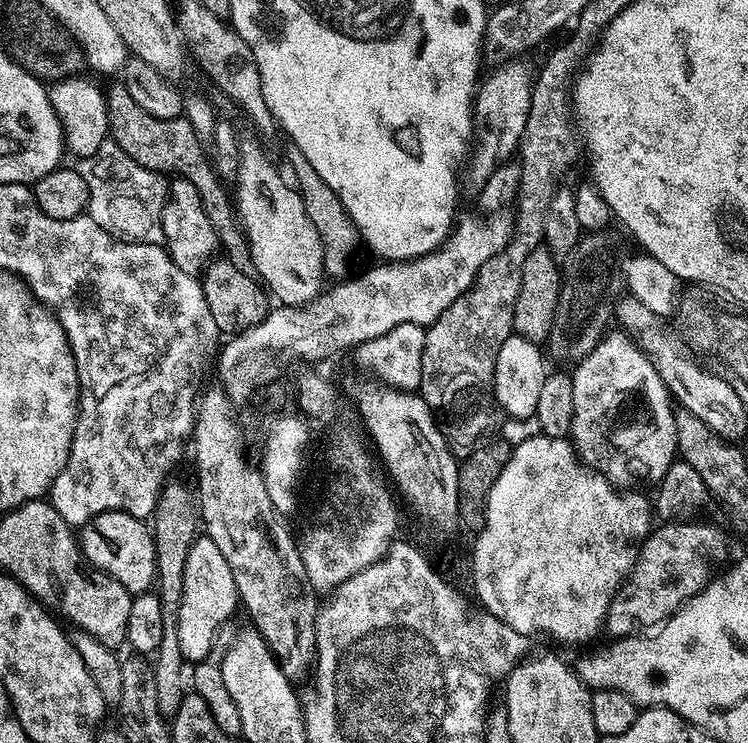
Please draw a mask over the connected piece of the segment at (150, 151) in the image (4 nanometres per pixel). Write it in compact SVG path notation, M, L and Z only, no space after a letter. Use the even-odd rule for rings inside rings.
M116 82L111 89L107 89L108 97L108 127L111 139L115 140L138 166L146 166L146 170L161 174L175 174L194 182L198 190L198 198L202 198L202 210L206 210L206 218L210 218L210 226L214 226L216 239L223 255L246 278L259 281L258 266L254 266L254 258L250 258L250 246L248 239L238 223L238 217L234 211L234 200L224 189L220 181L221 173L214 167L213 161L204 153L205 141L190 126L186 119L167 120L166 118L154 118L130 98L130 90L126 90L123 82ZM172 172L172 173L168 173Z

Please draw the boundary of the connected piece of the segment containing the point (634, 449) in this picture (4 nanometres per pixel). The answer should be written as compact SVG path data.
M623 330L609 331L600 339L598 346L594 346L594 350L571 369L570 375L574 382L574 422L570 439L581 459L595 468L597 472L602 473L611 484L617 486L640 486L643 480L660 481L662 474L666 474L666 470L670 470L673 460L678 456L676 451L676 408L672 397L668 394L668 387L664 385L662 378L658 378L658 370L654 370L650 358L638 347L635 339Z

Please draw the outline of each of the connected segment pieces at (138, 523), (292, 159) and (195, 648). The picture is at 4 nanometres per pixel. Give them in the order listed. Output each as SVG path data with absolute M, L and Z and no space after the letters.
M103 512L79 529L78 539L85 561L113 576L127 592L139 594L155 585L155 538L145 521L125 512Z
M285 139L283 143L284 160L288 163L289 170L296 175L294 187L300 193L302 206L306 206L306 214L310 218L310 222L314 222L314 230L318 230L318 238L322 238L324 271L329 277L336 276L332 278L347 277L352 251L355 250L356 244L358 248L361 243L360 233L352 227L352 219L344 211L342 202L336 197L334 190L330 190L330 186L326 186L326 182L322 182L322 178L318 178L318 170L314 170L314 166L310 166L310 158L306 158L306 154L302 154L302 150L298 150L294 141Z
M200 534L187 555L181 609L178 610L178 646L182 648L185 661L195 662L210 654L218 630L233 619L235 608L238 608L238 597L234 574L230 574L230 566L226 558L222 558L222 550L214 546L207 534Z

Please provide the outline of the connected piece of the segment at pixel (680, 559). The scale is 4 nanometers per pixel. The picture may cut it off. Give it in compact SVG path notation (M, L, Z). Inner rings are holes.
M685 518L675 522L664 522L649 532L644 539L644 545L640 547L640 557L636 559L627 580L617 588L608 607L606 632L609 632L609 637L634 636L645 630L655 629L669 620L686 601L697 596L707 586L717 571L716 559L724 560L728 556L729 533L727 531L724 533L716 524L707 524L704 520L696 519Z

